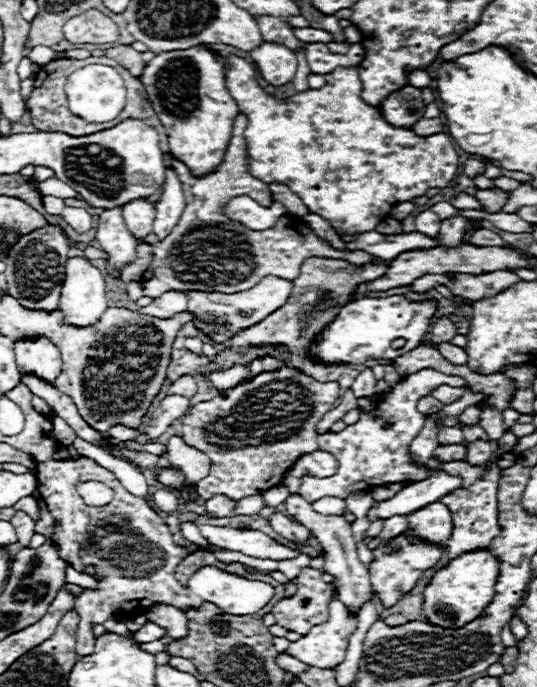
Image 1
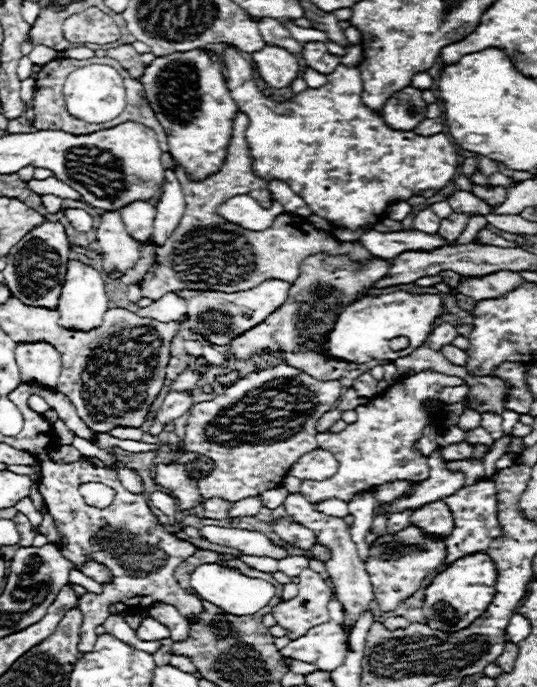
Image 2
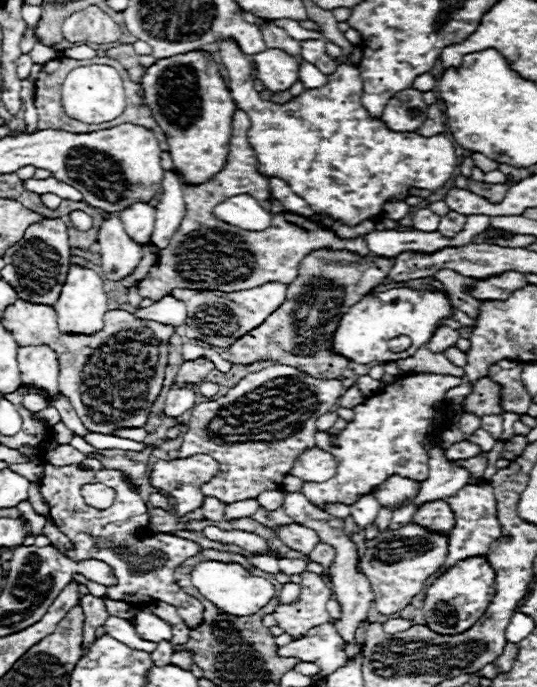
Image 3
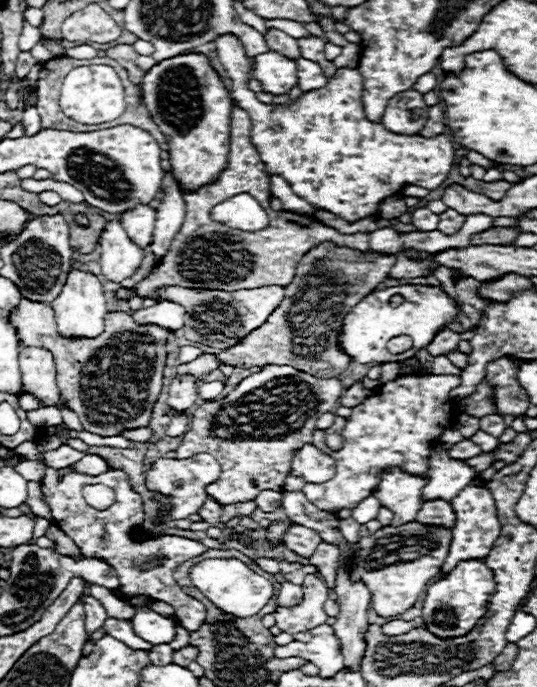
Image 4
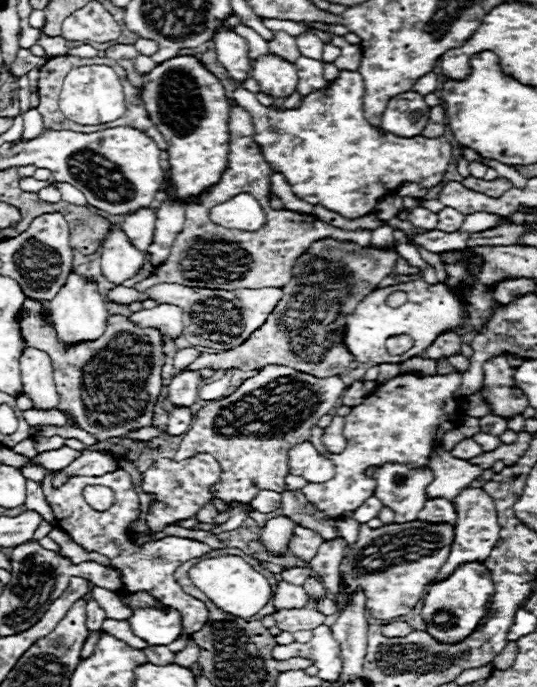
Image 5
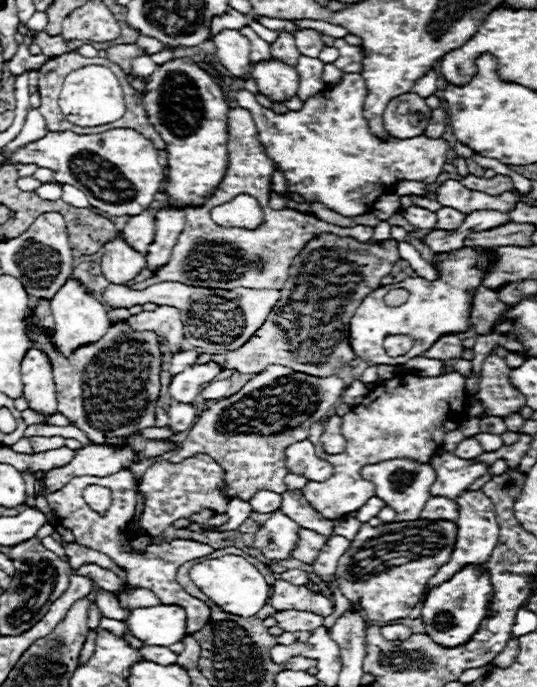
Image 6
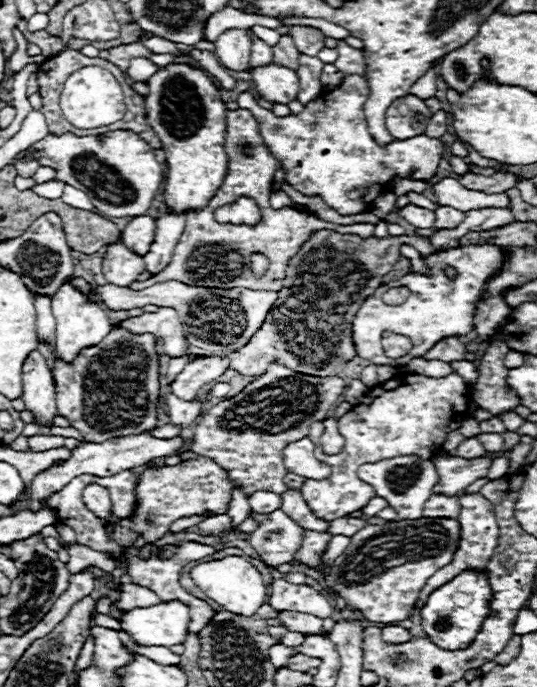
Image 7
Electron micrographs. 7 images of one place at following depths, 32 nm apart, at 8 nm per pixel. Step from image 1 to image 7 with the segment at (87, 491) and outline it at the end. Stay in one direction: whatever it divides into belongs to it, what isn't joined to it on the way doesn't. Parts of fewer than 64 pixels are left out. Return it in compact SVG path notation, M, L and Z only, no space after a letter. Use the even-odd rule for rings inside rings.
M88 484L84 488L84 504L90 512L94 512L100 520L108 520L112 516L112 502L110 494L104 486L98 484Z

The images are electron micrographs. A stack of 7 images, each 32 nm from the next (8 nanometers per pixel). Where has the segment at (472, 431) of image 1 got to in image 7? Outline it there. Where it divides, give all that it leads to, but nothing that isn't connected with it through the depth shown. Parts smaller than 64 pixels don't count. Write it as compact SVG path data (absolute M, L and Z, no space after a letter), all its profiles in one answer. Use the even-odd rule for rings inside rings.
M478 434L478 438L482 440L486 452L500 452L504 446L504 440L500 434Z

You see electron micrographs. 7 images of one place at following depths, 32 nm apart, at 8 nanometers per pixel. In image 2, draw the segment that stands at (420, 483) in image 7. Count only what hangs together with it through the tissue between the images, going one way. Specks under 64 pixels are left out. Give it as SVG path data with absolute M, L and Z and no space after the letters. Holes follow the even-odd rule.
M392 480L392 482L386 482L386 484L380 484L378 488L374 488L374 498L380 502L380 504L388 504L388 502L394 502L396 498L404 496L408 490L412 490L414 482L410 480ZM404 510L404 512L392 514L390 520L388 520L388 526L386 526L386 532L398 532L398 530L406 528L406 524L410 524L412 512L414 512L414 510Z

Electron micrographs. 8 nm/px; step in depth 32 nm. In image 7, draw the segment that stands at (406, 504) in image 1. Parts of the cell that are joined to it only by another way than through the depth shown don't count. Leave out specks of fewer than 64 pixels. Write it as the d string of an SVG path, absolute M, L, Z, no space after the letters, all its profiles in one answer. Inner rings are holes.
M434 456L432 460L440 474L440 482L434 486L434 492L446 494L446 496L460 494L472 482L476 482L478 478L484 478L492 466L490 456L480 456L472 460L466 460L460 456L446 456L446 458Z

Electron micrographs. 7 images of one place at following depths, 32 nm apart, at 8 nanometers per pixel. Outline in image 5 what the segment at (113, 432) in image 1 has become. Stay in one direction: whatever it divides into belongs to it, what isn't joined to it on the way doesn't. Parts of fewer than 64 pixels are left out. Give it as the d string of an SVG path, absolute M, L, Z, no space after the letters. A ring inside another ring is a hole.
M150 426L150 428L140 428L136 432L130 432L130 434L126 434L126 438L132 438L132 440L154 440L154 438L158 438L162 434L166 434L166 432L160 432L158 428Z

